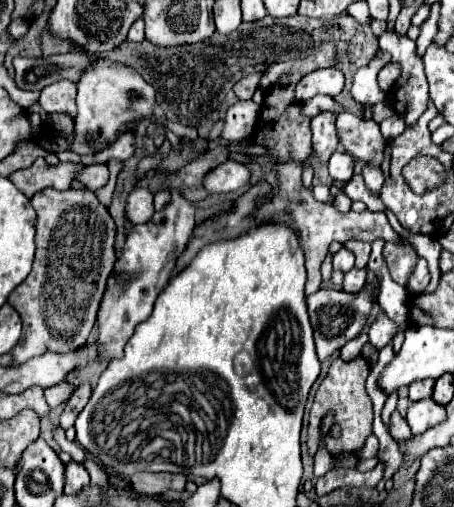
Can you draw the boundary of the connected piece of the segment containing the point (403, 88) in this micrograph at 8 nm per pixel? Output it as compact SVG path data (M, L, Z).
M385 32L379 38L379 46L391 54L391 62L397 62L401 66L401 78L397 78L397 82L393 84L391 92L387 94L389 104L395 108L397 114L401 114L405 118L407 126L415 126L419 116L425 112L427 108L427 78L423 72L423 64L421 64L421 56L417 54L417 44L415 40L407 38L407 36L399 36L395 32Z

